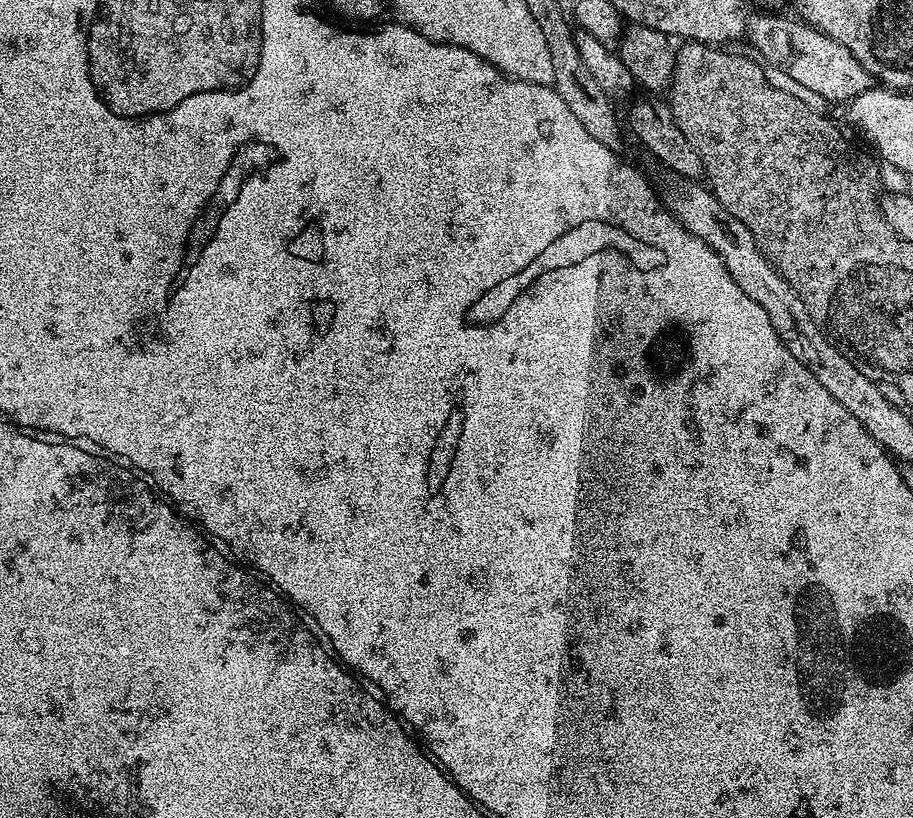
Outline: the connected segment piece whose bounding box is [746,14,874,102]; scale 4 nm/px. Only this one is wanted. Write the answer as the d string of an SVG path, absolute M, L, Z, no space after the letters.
M784 14L760 15L764 16L747 17L746 40L760 51L759 59L765 65L782 70L828 102L851 102L855 96L873 87L873 76L862 66L862 62L858 62L858 58L850 54L850 50L846 50L846 46L842 46L842 42L810 27L799 18L791 20L788 16L780 16Z

